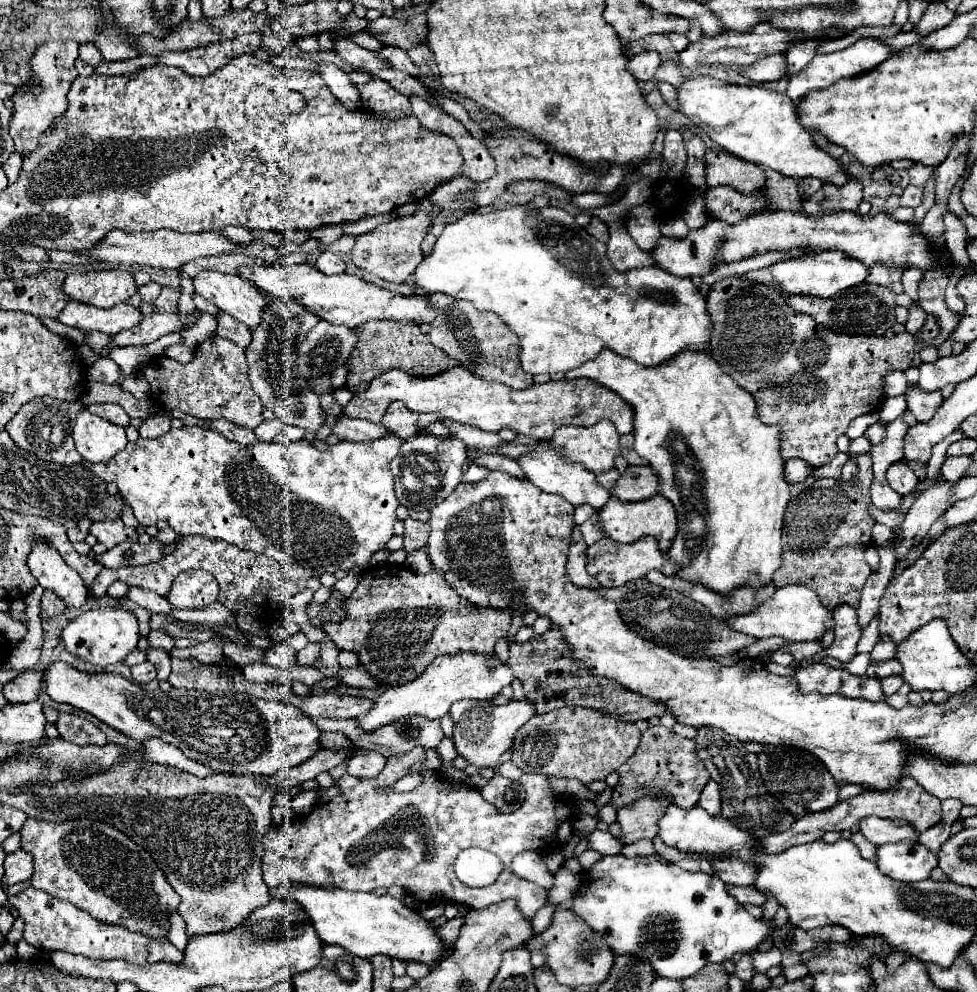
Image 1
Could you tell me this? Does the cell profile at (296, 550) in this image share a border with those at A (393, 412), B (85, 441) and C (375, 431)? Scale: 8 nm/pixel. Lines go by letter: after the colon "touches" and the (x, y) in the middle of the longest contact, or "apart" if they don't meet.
A: touches (397, 436)
B: touches (102, 461)
C: touches (365, 440)

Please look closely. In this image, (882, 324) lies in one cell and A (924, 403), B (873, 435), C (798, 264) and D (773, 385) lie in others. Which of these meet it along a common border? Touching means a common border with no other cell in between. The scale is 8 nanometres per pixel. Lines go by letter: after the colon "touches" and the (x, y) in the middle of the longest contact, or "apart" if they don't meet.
A: apart
B: apart
C: touches (839, 292)
D: touches (838, 332)

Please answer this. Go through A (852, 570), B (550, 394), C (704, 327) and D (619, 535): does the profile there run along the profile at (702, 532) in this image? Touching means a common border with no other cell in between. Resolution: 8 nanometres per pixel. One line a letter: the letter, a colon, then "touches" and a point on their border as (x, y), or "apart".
A: touches (781, 541)
B: touches (607, 389)
C: touches (633, 358)
D: touches (675, 515)

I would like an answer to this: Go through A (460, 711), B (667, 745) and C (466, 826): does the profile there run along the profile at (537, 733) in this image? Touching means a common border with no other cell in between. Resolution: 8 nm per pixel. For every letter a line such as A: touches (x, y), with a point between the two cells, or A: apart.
A: touches (518, 729)
B: touches (631, 754)
C: touches (536, 772)

